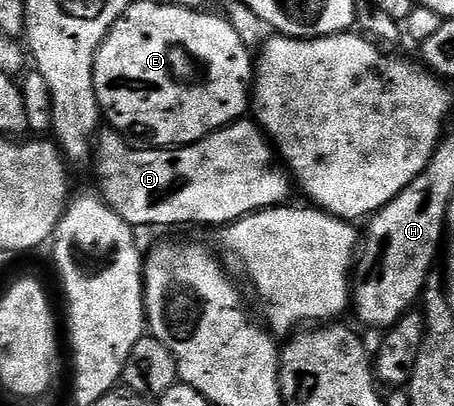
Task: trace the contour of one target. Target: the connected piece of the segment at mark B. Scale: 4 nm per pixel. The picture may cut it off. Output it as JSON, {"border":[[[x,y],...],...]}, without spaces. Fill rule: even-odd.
{"border":[[[241,118],[235,124],[212,132],[196,144],[182,148],[140,146],[131,148],[125,137],[115,130],[101,131],[94,144],[96,180],[104,203],[115,210],[128,224],[216,224],[227,226],[251,212],[283,205],[290,188],[290,176],[278,159],[267,136],[251,119]]]}

